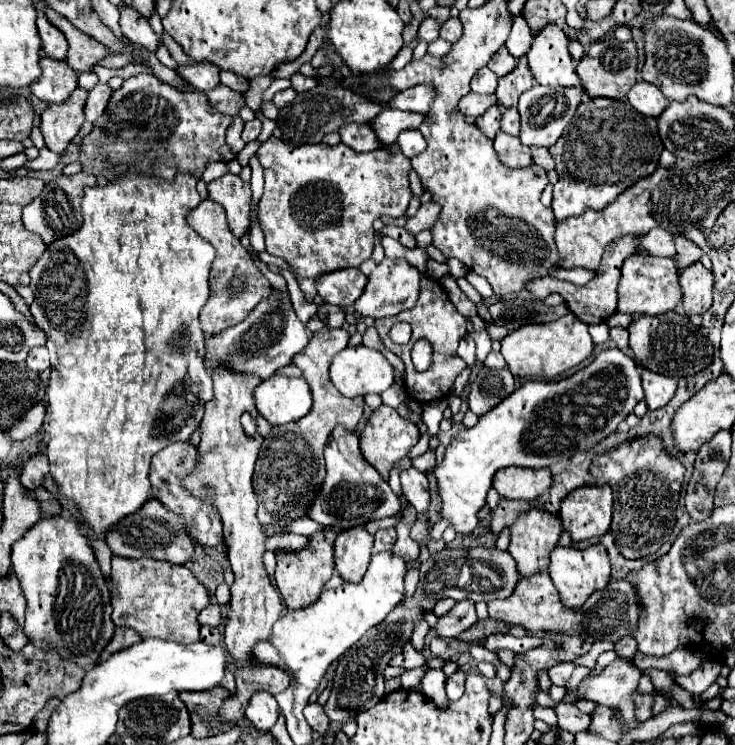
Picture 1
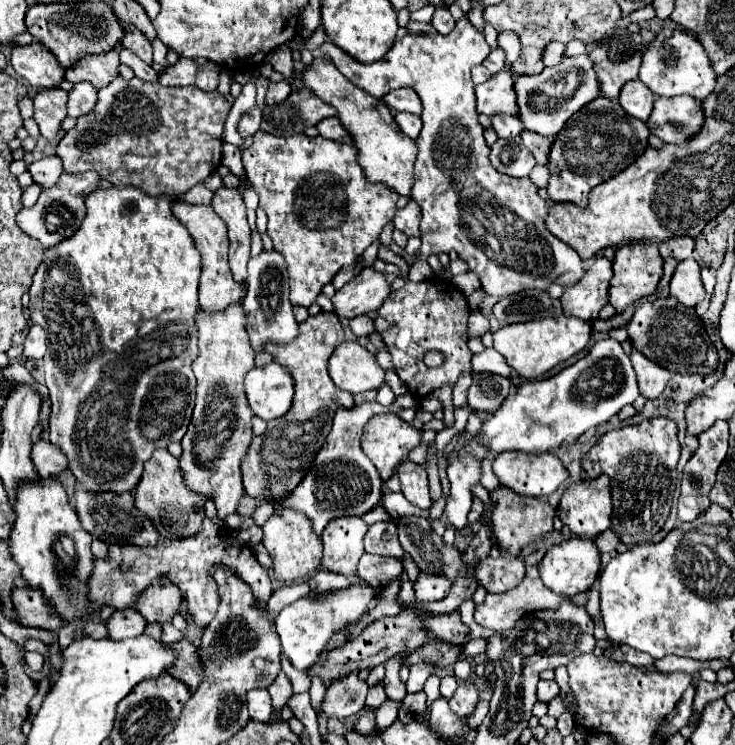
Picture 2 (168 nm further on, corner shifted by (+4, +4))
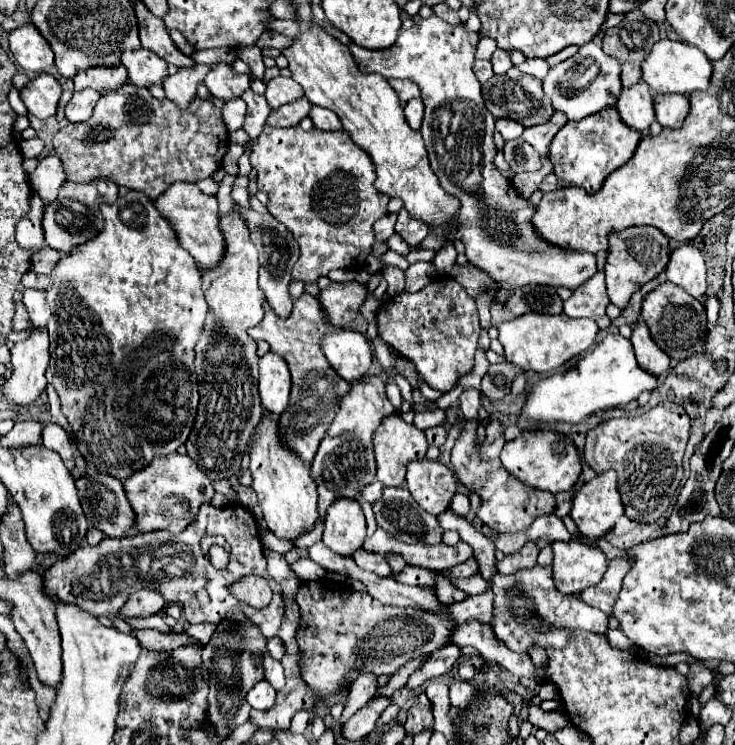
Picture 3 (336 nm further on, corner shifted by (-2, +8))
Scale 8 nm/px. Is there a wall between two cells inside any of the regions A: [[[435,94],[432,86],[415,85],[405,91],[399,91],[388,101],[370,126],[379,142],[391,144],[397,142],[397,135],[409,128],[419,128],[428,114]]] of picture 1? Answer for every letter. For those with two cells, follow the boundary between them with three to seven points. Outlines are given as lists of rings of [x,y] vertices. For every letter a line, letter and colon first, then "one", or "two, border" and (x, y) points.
A: two, border (385, 107), (421, 113), (424, 116)

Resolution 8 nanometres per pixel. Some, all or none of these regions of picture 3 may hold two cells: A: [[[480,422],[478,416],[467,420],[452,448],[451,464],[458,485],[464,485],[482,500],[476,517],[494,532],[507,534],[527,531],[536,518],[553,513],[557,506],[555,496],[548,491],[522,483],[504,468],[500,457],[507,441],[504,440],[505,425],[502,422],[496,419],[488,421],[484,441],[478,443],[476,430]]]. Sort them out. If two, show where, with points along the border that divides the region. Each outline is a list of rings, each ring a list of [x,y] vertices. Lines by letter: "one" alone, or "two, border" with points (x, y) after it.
A: one

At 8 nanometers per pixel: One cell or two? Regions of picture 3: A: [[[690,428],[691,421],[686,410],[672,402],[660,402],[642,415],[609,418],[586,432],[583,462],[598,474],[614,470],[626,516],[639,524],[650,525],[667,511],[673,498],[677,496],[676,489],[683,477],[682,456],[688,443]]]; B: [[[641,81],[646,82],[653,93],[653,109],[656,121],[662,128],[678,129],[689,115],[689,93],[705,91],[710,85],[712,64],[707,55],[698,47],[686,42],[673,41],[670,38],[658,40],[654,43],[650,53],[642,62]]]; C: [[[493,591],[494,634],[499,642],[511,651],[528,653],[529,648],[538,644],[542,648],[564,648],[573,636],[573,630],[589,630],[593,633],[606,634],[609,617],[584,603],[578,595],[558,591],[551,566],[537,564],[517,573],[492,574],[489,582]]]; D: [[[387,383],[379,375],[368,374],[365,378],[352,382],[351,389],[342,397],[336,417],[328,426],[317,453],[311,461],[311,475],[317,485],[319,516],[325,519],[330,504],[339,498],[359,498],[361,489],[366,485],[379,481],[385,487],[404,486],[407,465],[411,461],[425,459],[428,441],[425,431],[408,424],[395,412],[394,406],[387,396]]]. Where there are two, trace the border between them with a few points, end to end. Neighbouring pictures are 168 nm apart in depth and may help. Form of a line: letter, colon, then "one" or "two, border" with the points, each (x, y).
A: one
B: two, border (653, 94), (680, 93), (687, 95)
C: one
D: two, border (394, 412), (388, 414), (373, 432), (372, 449), (375, 459), (375, 479)

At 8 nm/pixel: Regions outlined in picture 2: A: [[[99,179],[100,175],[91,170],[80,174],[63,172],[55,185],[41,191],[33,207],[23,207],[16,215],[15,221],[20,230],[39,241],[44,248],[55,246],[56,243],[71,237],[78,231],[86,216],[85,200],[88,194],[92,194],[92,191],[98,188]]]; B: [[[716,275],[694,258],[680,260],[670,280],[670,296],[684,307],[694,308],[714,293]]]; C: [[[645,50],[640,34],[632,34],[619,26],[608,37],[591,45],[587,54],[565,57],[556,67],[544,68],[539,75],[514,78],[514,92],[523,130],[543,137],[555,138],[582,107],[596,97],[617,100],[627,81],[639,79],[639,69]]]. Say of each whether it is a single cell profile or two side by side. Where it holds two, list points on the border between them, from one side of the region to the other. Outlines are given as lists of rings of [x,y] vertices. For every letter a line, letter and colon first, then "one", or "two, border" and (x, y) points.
A: one
B: two, border (701, 265), (699, 268), (699, 278), (707, 296)
C: two, border (588, 53), (595, 74), (601, 95)

